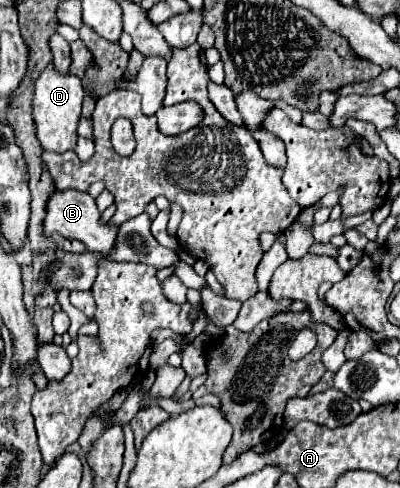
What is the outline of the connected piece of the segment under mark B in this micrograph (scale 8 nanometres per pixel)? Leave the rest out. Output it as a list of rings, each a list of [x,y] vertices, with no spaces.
[[[55,189],[51,199],[45,205],[45,219],[43,219],[43,233],[49,235],[53,231],[57,231],[61,237],[67,239],[77,239],[81,243],[85,243],[85,247],[93,253],[103,253],[107,255],[113,247],[113,239],[117,233],[117,227],[111,225],[101,225],[99,223],[99,209],[95,205],[95,199],[89,193],[83,191],[75,191],[75,189],[67,189],[67,191],[59,191]]]

